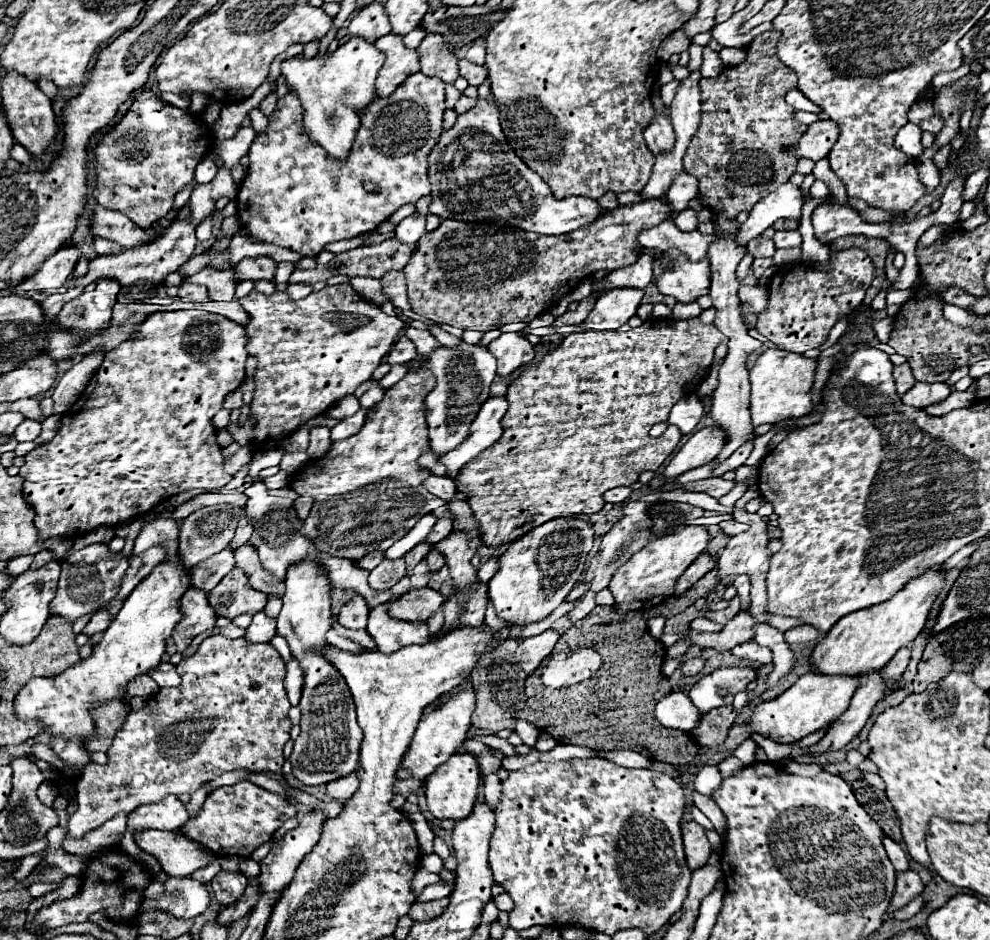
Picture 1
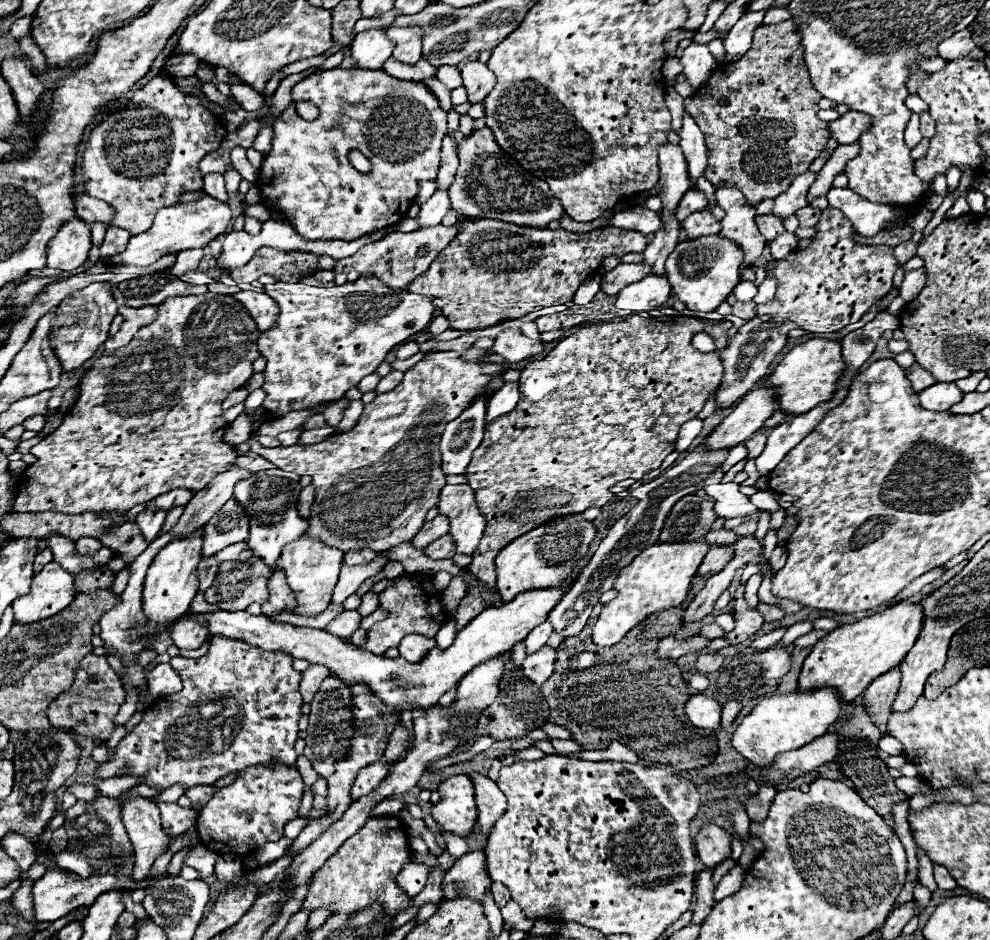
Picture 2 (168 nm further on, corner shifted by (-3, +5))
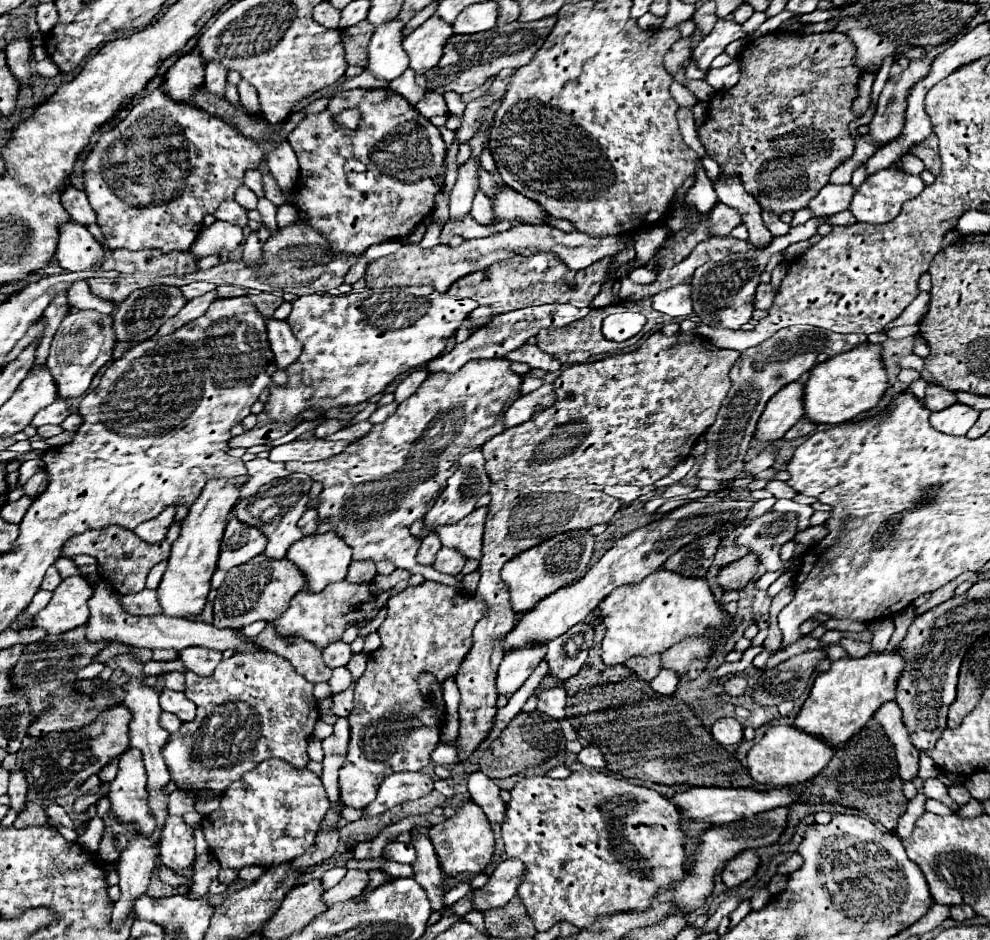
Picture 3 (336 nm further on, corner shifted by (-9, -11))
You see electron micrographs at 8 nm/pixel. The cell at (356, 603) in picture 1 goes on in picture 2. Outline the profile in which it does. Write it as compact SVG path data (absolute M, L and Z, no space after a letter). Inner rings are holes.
M345 610L333 622L329 622L327 632L331 632L333 636L339 636L339 638L349 638L359 628L359 620L361 620L361 616L357 614L357 610Z

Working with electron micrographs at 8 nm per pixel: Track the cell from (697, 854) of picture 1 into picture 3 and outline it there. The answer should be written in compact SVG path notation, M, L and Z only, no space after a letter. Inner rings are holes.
M745 850L741 854L737 854L735 858L731 858L725 868L721 870L721 880L725 882L725 886L733 888L733 886L739 886L741 882L745 882L747 878L751 878L755 874L759 866L759 858L755 852L751 850Z

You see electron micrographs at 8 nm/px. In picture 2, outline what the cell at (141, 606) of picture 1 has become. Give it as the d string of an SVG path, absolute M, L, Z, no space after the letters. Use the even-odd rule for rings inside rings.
M197 528L197 532L189 536L177 536L177 540L171 540L153 560L153 564L147 570L145 576L145 588L143 588L143 612L147 618L147 624L141 628L143 640L147 648L151 648L151 636L147 636L153 628L165 628L173 622L177 622L185 612L189 612L189 604L193 602L199 580L197 580L197 566L201 562L201 546L203 546L203 532Z

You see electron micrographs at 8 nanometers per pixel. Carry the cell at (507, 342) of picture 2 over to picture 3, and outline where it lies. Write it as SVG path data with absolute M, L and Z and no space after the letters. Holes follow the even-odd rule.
M523 344L515 352L509 352L505 358L511 360L511 362L523 362L529 368L541 368L545 372L555 372L555 370L561 368L561 364L555 358L541 352L535 344Z

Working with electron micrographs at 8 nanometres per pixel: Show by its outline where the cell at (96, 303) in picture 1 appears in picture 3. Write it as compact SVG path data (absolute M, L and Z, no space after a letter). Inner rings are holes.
M77 310L65 316L65 320L59 324L53 336L47 358L47 366L55 378L59 398L77 398L85 394L99 368L111 360L113 348L115 348L113 314L101 314L95 310Z

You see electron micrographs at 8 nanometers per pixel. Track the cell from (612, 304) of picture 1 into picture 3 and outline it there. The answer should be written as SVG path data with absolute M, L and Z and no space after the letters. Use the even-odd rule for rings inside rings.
M677 284L669 290L663 290L651 298L651 306L655 312L661 312L671 318L687 318L693 314L691 308L691 292L687 284Z

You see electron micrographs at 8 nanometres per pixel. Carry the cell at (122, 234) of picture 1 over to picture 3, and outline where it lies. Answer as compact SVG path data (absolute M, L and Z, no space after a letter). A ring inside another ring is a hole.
M73 186L65 188L65 192L61 196L61 204L63 204L63 208L69 212L69 216L77 224L89 226L89 224L95 224L97 222L97 216L93 212L93 208L89 206L87 196L85 196L83 190L75 190Z

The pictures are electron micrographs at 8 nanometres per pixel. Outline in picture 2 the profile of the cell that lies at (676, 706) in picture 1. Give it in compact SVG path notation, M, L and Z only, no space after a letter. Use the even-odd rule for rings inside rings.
M695 694L685 704L685 714L697 728L717 730L721 726L721 708L723 704L719 704L713 696Z

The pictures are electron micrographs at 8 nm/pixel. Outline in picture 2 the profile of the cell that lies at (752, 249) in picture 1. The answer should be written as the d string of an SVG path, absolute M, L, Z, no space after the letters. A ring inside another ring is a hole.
M771 212L757 216L757 226L759 226L759 232L767 238L767 242L773 242L779 234L785 232L783 220L777 218L777 216L773 216Z

